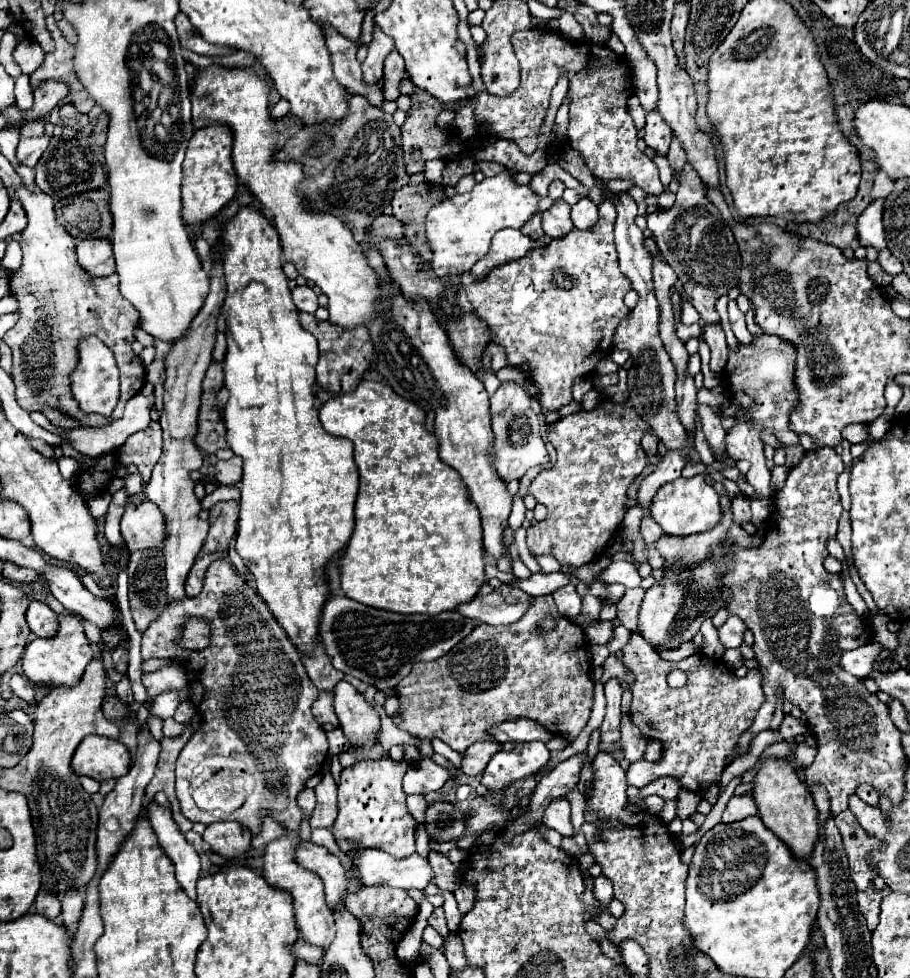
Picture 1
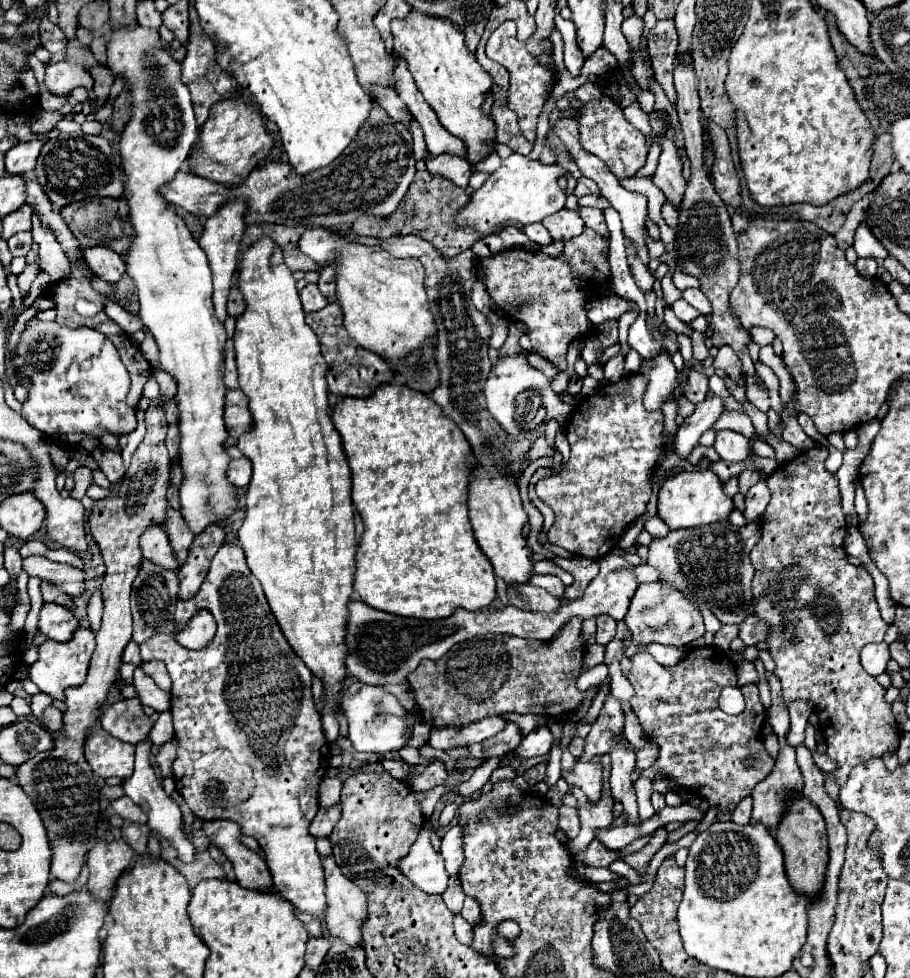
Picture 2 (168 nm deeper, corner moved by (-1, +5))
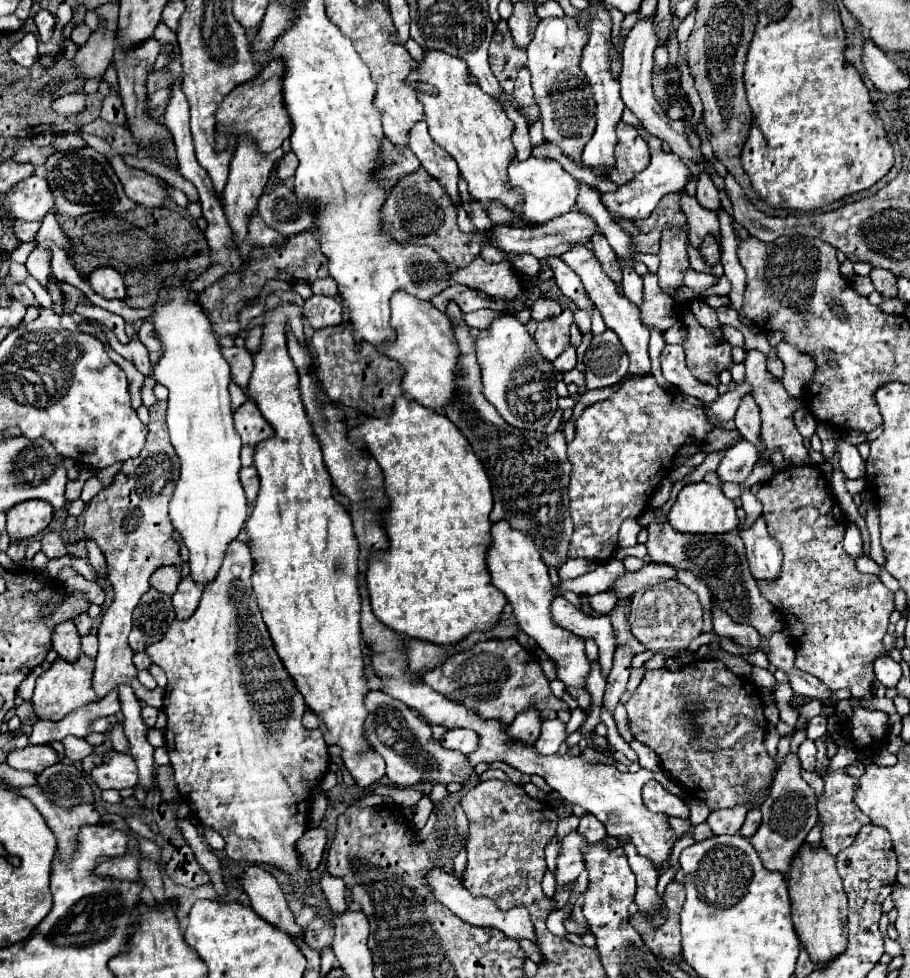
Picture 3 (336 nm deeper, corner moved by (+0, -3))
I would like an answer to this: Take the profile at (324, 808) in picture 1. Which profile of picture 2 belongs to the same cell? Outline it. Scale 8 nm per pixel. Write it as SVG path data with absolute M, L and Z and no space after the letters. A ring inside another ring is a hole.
M332 806L332 808L320 808L316 818L310 824L310 836L312 838L328 838L330 832L334 830L334 826L340 820L340 808Z

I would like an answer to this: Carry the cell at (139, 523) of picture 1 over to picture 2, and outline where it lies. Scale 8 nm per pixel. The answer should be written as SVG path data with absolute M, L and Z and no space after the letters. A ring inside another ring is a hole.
M150 526L140 538L140 546L142 546L142 554L146 560L150 560L166 570L178 572L178 560L174 560L170 540L160 526Z

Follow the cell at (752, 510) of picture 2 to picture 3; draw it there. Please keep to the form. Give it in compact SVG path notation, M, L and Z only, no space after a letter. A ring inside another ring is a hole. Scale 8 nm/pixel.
M759 516L749 528L741 528L739 536L745 542L749 568L755 580L777 578L777 572L781 572L781 548L767 534L765 518Z

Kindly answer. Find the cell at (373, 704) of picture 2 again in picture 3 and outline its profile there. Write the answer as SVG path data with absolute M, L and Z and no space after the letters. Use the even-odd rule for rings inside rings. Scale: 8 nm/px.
M371 690L369 694L365 694L365 708L365 740L371 746L371 750L385 760L387 776L393 784L413 786L421 784L423 780L433 780L441 784L465 784L469 780L473 768L467 762L467 756L463 756L461 752L449 752L441 748L441 744L431 736L431 726L421 722L415 716L415 712L401 700L395 700L381 690Z

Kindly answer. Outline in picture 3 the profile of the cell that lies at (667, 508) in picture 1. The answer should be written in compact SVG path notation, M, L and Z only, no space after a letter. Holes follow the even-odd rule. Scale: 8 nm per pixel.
M693 482L681 488L677 494L667 520L671 528L677 532L693 532L693 534L723 534L737 528L737 516L735 516L735 504L725 498L719 486L711 486L707 482Z

